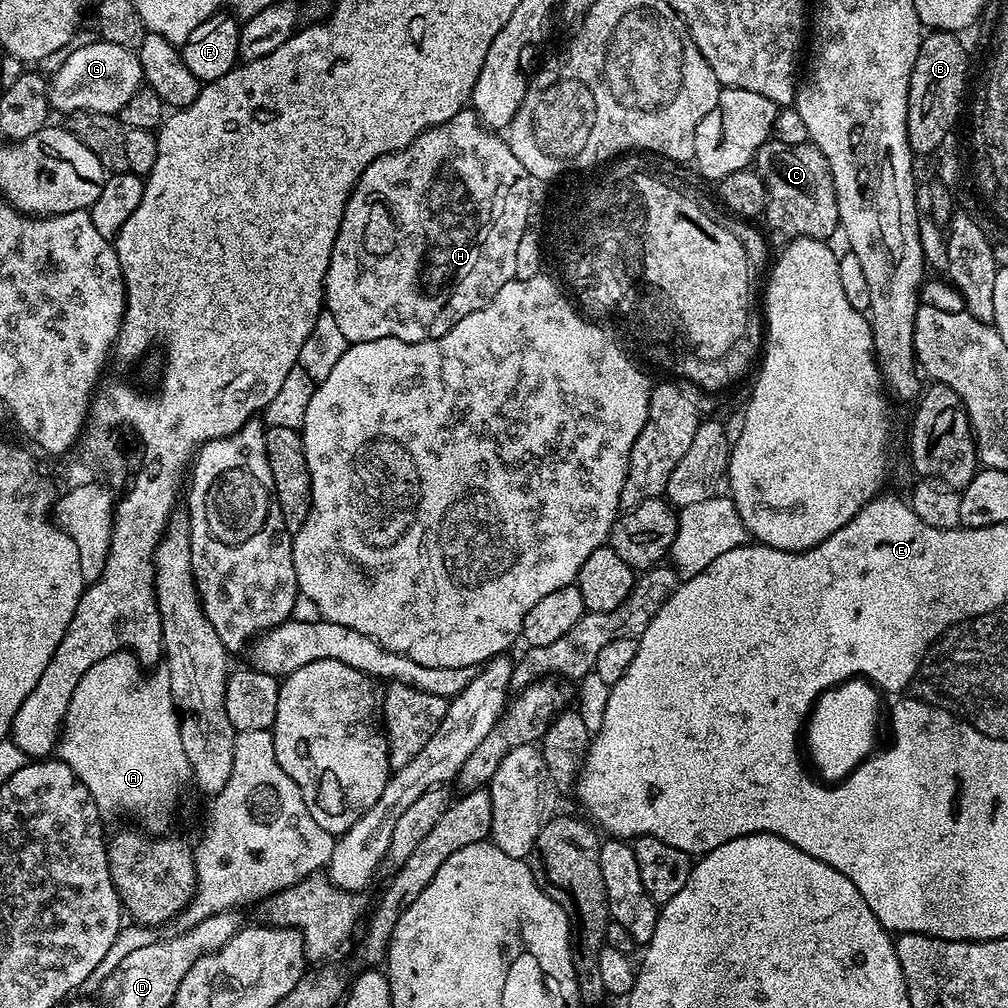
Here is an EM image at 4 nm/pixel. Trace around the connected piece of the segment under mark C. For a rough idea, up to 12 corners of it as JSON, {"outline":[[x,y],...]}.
{"outline":[[770,138],[754,171],[763,219],[784,238],[840,228],[828,160]]}

